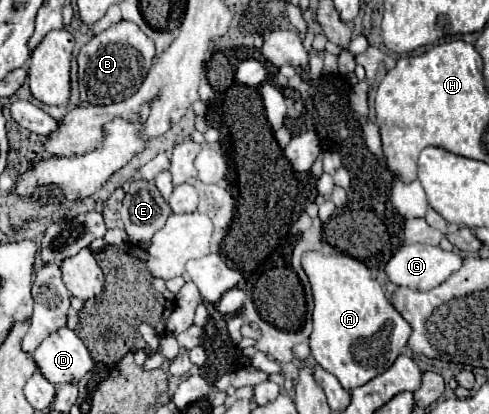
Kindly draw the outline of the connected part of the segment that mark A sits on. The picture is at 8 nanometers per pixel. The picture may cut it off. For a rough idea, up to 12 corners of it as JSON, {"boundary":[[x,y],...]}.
{"boundary":[[304,252],[312,358],[346,390],[412,328],[368,266]]}

